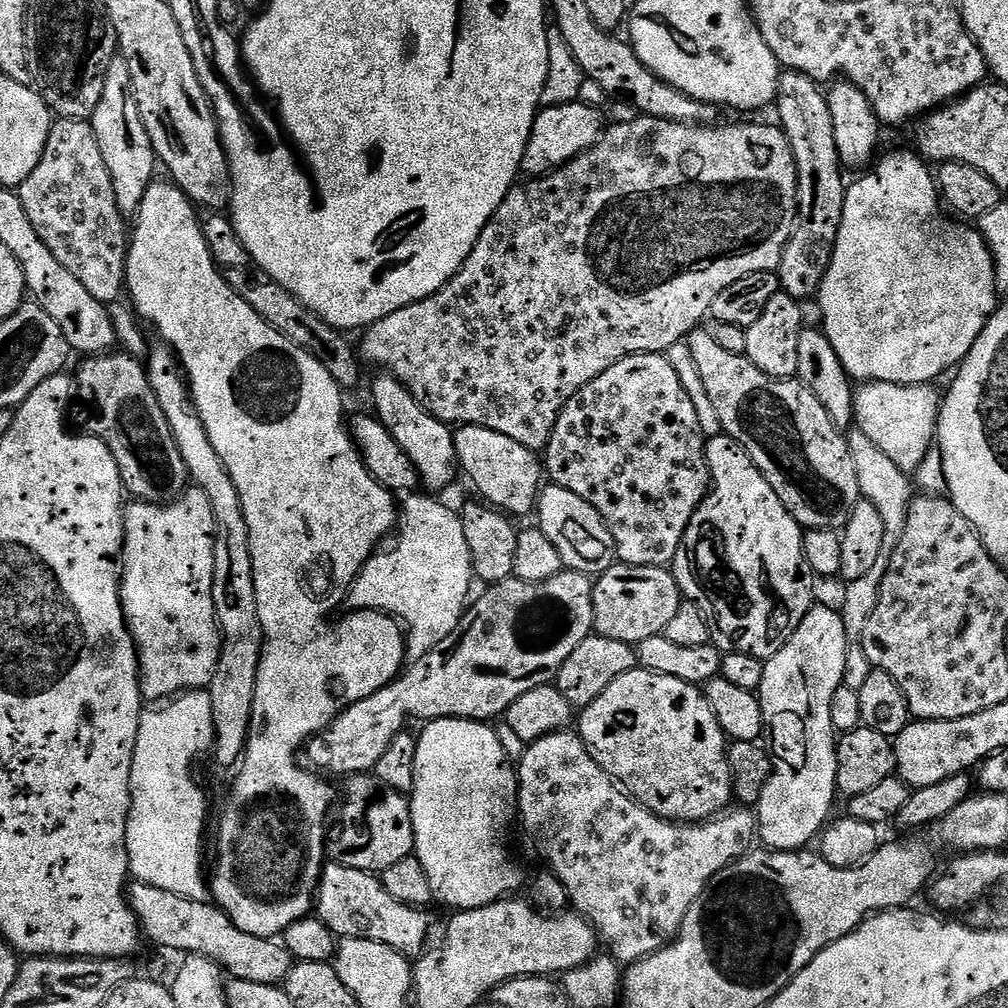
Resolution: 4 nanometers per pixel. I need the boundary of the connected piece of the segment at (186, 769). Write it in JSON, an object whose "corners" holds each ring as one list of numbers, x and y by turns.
{"corners":[[193,690,179,693,175,698,152,706,149,710,141,711,140,725,138,726,138,742,134,742,134,758,130,770,130,814,126,822,126,854,128,855,128,871,131,879,137,884,146,886,158,886,158,890,167,890,169,894,178,894,178,898,190,898,194,902,209,902,210,884,206,879,206,864,204,868,204,823,208,820,208,800,204,797,202,789,196,785,196,776,192,773,192,760,199,758,203,752,207,753,216,743,214,734,214,706,210,706,210,694,206,690]]}

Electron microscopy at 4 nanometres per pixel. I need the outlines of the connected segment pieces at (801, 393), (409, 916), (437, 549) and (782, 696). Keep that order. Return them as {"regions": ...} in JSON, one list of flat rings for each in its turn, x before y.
{"regions":[[[701,326,693,330,686,342,690,346,690,354,694,358,694,366,698,366,698,375,702,378,702,386,706,386,706,394,710,394,710,402,714,402,714,410,718,410,721,429,727,435,734,437,746,449,754,462,754,466,758,466,758,470,764,475,766,482,770,482,774,494,778,494,778,498,786,506,786,510,790,510,790,514,800,524,801,529,842,530,846,526,849,514,862,498,860,487,858,486,858,470,854,470,854,458,848,449,845,433,836,427,836,423,830,418,830,414,826,414,822,402,818,402,816,395,808,389,806,384,800,383,799,379,771,380,769,376,762,374,762,370,758,370,758,366,754,366,754,362,750,362,747,356,730,354,723,346,718,346,718,342,712,337,711,331,707,327]],[[325,863,320,874,320,887,316,890,314,912,336,938,382,942,405,954,423,953,429,943,427,911,406,906,398,902,398,898,390,898,390,890,386,890,379,875,341,864]],[[412,494,407,497,408,500,402,504,402,519,398,524,398,533,400,532,400,541,393,546,389,552,385,550,377,551,365,564,362,570,356,576,356,581,352,583,352,587,348,590,346,597,347,603,352,603,351,607,356,610,367,610,369,612,386,612,399,618,406,625,406,656,409,661,417,660,418,658,426,658,426,654,430,654,430,650,434,650,434,646,444,644,450,638,450,634,454,634,454,630,460,625,460,619,464,617,466,611,466,590,470,587,470,582,474,577,472,570,472,559,470,558,470,546,466,546,466,534,464,527,460,521,460,516,457,513,452,513,444,504,439,504,439,499,433,498,431,495]],[[817,603,802,618,798,630,768,660,763,661,764,673,760,679,758,695,766,740,772,755,772,774,762,792,762,798,754,805,758,825,758,840,763,847,774,852,798,852,809,847,808,844,823,833,833,815,832,803,838,800,836,790,836,745,838,734,830,722,830,698,844,682,846,670,846,650,848,635,844,617,826,605]]]}

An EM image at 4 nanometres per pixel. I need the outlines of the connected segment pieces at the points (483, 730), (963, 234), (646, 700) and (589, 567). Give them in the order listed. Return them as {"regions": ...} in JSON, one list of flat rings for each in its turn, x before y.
{"regions":[[[429,720,423,725,424,728,416,736,418,746,418,758,414,758,414,786,410,793,412,805,412,821,414,822,414,838,416,846,414,854,422,862,422,870,426,870,426,878,430,878,430,890,437,901,449,904,452,910,463,910,466,908,484,908,493,904,496,900,511,897,524,884,524,872,516,865,514,857,508,853,508,827,512,824,512,816,518,812,518,772,508,761,508,752,500,741,498,733,492,729,493,725,479,720]],[[915,151,912,152,888,152,884,157,881,155,879,157,879,160,881,159,880,165,878,165,878,160,875,167,864,174,869,174,869,176,864,176,861,180,854,181,853,184,851,181,847,185,844,193,844,205,842,206,842,222,838,226,834,254,818,293,820,316,824,319,822,331,826,334,826,338,830,338,830,346,834,346,834,354,838,354,838,358,845,370,848,371,849,377,856,382,874,380,890,382,891,384,932,384,936,382,936,379,943,372,949,371,948,373,951,373,968,357,968,352,998,307,996,267,992,261,992,252,984,240,984,235,975,227,969,226,959,219,947,220,944,217,945,209,942,207,942,197,938,191,937,177,933,173,931,176,928,173,929,165]],[[637,666,626,674,622,674,622,678,614,678,614,682,610,682,610,686,606,686,606,690,594,703,583,708,578,716,578,724,579,720,578,735,581,742,587,746,588,752,594,758,594,762,598,762,598,766,602,766,602,770,606,770,606,774,611,776,633,800,637,800,643,808,649,808,654,814,662,817,663,820,677,822,710,820,713,816,723,813,733,803,732,771,728,761,729,741,725,737,722,726,718,722,710,702,697,685,690,682,682,682,682,678,670,678,666,674,658,674]],[[545,487,538,501,539,516,538,527,546,534,546,538,550,538,550,542,554,542,554,550,562,554,565,569,596,578,617,563,616,543,602,514,598,514,598,510,590,506,590,502,578,498,578,494,565,488]]]}

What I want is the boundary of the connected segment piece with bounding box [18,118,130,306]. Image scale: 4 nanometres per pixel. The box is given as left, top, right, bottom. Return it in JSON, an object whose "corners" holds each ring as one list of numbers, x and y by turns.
{"corners":[[57,119,46,138,46,150,34,166,30,178,18,186,22,206,26,206,26,215,30,218,34,230,38,230,38,238,46,242,50,254,98,298,105,306,111,305,126,288,124,266,128,259,130,228,126,217,118,210,118,202,114,198,114,182,110,182,110,170,106,170,106,161,102,159,102,150,98,150,98,138,94,134,91,123,87,120]]}

